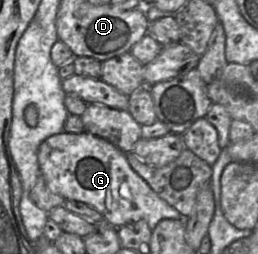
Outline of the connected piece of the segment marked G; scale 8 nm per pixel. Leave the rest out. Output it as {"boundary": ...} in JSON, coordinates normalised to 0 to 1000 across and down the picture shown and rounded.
{"boundary":[[[333,516],[236,520],[178,543],[147,579],[143,626],[155,685],[198,756],[360,815],[442,894],[550,862],[589,909],[628,862],[709,858],[504,657],[488,602]]]}

